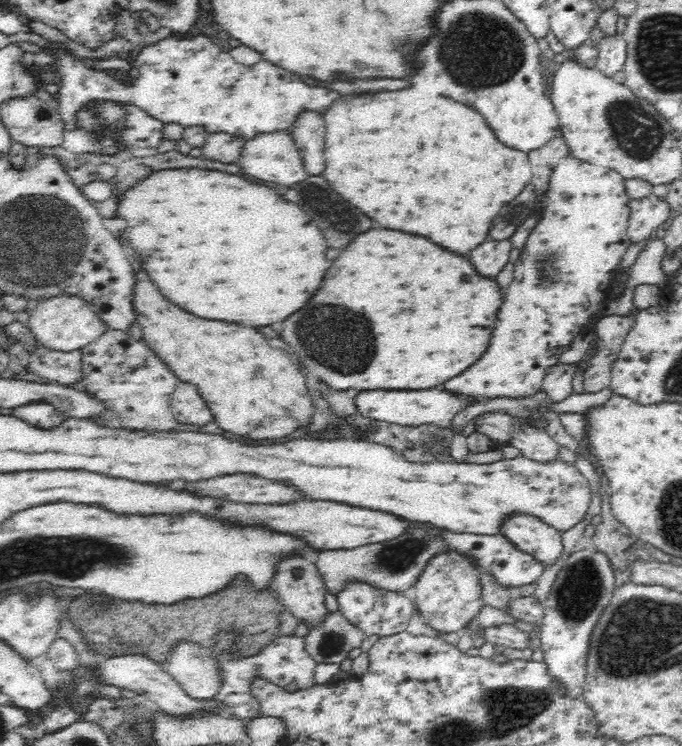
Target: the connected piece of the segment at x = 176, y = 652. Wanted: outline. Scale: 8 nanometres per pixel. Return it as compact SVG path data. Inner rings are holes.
M190 639L176 641L164 658L164 668L174 675L190 695L212 698L219 689L219 672L208 646Z

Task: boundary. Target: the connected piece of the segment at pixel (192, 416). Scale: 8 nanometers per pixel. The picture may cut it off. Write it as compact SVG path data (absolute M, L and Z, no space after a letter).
M181 380L171 396L169 407L178 422L203 426L215 420L208 402L200 394L200 387L194 382Z

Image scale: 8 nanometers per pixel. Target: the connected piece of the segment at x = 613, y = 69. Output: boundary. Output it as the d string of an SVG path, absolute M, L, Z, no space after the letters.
M616 31L616 34L605 35L596 45L598 49L597 57L593 65L610 77L616 76L623 70L626 60L628 60L628 41L623 33Z

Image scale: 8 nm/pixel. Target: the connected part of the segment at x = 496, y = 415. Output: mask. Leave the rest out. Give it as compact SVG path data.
M504 411L484 412L469 421L472 422L472 432L486 434L498 444L508 444L511 440L510 431L515 418Z

